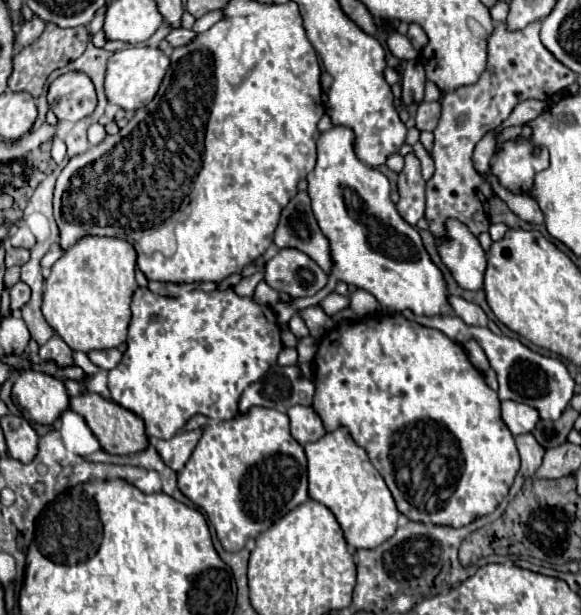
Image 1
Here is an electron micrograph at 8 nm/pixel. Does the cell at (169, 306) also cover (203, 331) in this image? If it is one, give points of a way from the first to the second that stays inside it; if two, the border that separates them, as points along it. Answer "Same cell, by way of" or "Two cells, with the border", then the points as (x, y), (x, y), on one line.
Same cell, by way of (185, 323), (200, 334)

